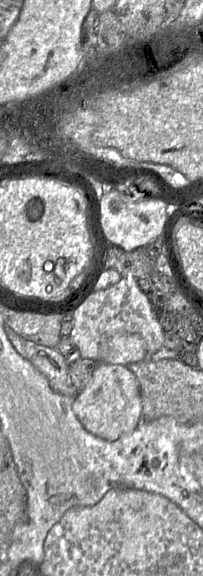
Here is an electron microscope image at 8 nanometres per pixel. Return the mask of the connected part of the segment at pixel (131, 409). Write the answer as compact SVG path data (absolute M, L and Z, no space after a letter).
M99 363L86 387L74 397L73 411L84 428L101 439L115 441L132 433L143 419L136 376L126 365Z

